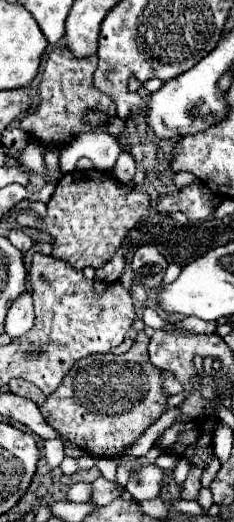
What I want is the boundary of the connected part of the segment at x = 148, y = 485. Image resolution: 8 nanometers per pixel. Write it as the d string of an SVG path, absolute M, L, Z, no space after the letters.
M134 458L132 464L128 464L134 470L130 474L126 490L132 494L132 498L136 502L158 498L162 492L162 484L164 484L164 470L158 468L156 464L138 466L138 462L140 462L140 458Z

